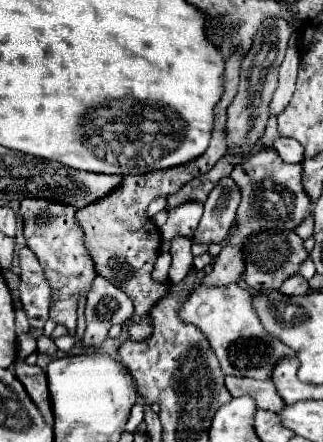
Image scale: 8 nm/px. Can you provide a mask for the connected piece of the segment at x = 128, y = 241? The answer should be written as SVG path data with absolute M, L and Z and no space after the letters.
M225 92L221 102L215 108L215 130L213 130L213 136L211 136L211 144L209 144L207 152L201 158L197 158L197 160L193 160L193 162L189 162L185 166L179 166L179 168L125 176L125 186L121 186L121 190L117 190L117 194L109 194L109 198L105 202L95 202L93 206L85 206L85 210L75 214L79 226L81 226L83 234L85 234L85 248L87 248L89 256L95 262L97 274L103 276L105 280L113 282L113 286L121 288L133 300L135 314L129 320L127 332L129 332L129 338L133 338L135 342L141 342L141 340L151 336L153 326L149 322L151 320L149 312L151 312L153 304L157 300L161 300L165 296L165 292L169 290L169 286L159 284L159 282L155 282L151 278L155 260L159 256L161 234L159 234L157 226L151 222L151 218L147 218L145 210L147 210L147 206L149 206L153 198L169 196L169 194L173 194L173 196L167 198L169 208L181 206L183 202L191 202L191 200L197 200L197 202L203 204L207 200L207 196L209 196L209 190L213 190L217 186L217 180L231 174L233 166L229 164L229 158L225 156L227 146L225 146L225 134L223 134L225 132L225 118L227 118L227 104L229 102L231 102L229 94Z

